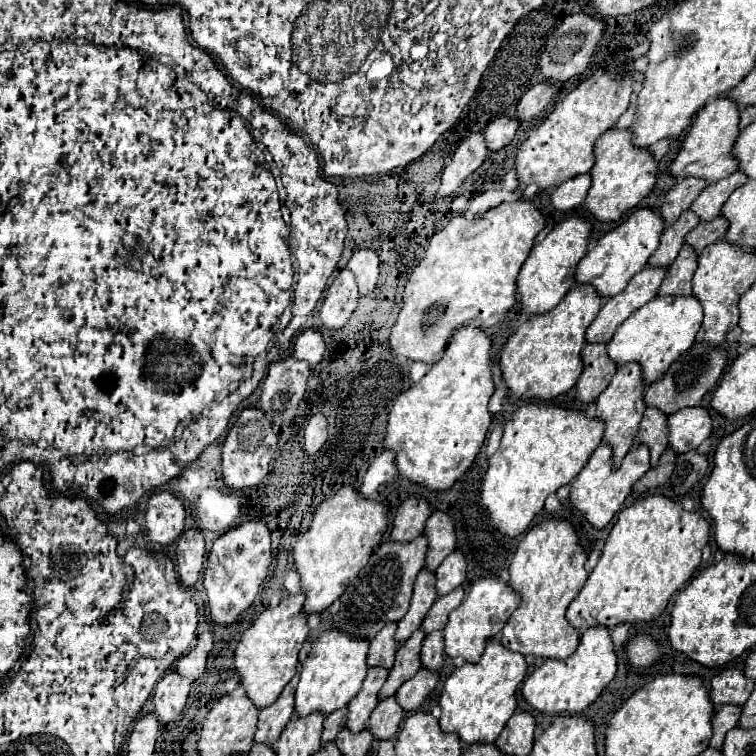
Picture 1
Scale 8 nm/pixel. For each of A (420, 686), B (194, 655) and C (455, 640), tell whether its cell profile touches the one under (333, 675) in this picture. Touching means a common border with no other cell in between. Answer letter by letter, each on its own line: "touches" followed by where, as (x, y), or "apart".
A: apart
B: apart
C: apart

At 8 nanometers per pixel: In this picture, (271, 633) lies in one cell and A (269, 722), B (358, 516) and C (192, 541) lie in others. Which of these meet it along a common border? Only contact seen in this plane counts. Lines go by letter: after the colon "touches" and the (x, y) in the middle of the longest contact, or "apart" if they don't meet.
A: touches (275, 699)
B: touches (303, 602)
C: apart

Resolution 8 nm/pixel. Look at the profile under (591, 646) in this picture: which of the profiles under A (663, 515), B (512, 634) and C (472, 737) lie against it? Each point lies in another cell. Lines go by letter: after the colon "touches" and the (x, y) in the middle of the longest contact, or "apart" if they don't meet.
A: touches (597, 626)
B: touches (568, 656)
C: touches (523, 679)

